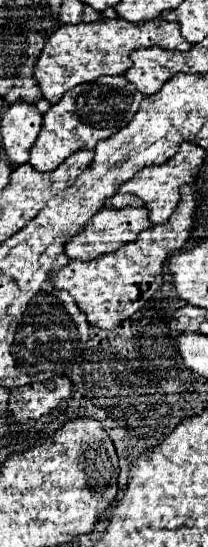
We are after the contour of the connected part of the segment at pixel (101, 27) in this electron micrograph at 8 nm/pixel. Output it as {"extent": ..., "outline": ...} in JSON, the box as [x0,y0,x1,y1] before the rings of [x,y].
{"extent":[34,17,192,103],"outline":[[[160,17],[146,21],[144,25],[132,25],[124,19],[60,25],[50,35],[46,47],[40,53],[40,59],[34,67],[34,77],[42,91],[42,97],[48,99],[50,103],[58,103],[68,89],[80,83],[94,81],[102,75],[124,75],[124,71],[132,67],[130,53],[134,49],[144,49],[144,47],[154,47],[154,45],[176,49],[176,51],[188,51],[192,47],[182,37],[180,27],[176,23],[168,23]]]}

